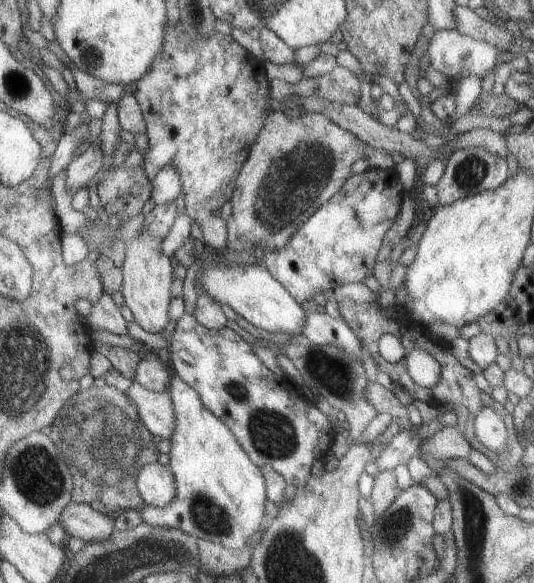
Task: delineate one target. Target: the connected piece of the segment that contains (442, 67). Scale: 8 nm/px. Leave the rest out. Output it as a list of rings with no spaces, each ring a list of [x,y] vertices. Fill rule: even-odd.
[[[456,28],[453,30],[435,30],[429,39],[431,68],[446,76],[452,86],[465,76],[475,75],[482,78],[489,74],[499,53],[501,50],[497,50],[493,44],[462,35]]]

